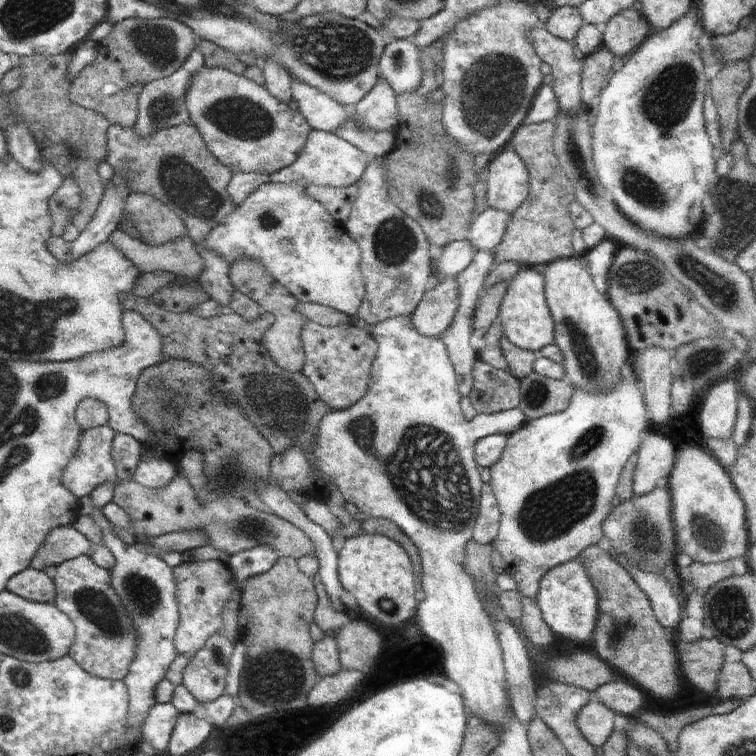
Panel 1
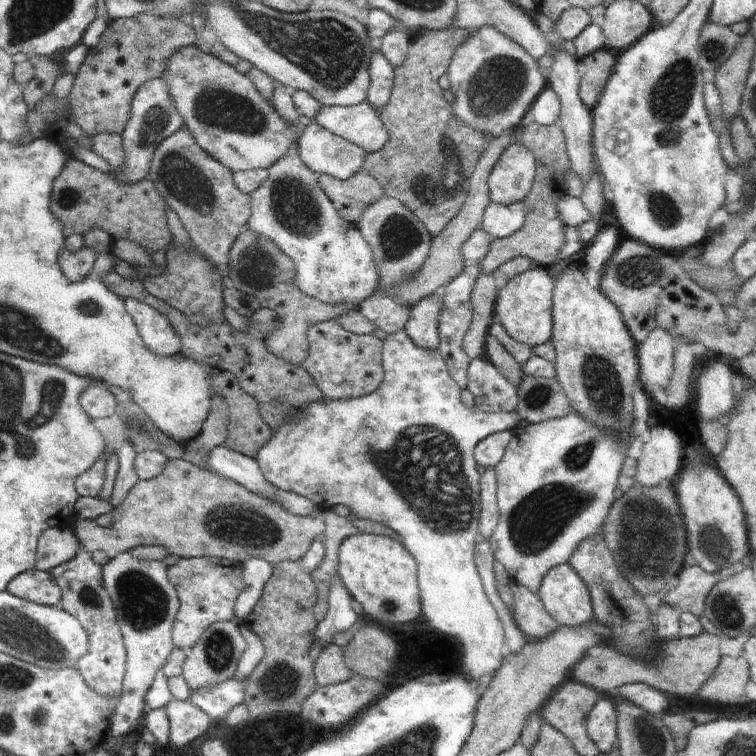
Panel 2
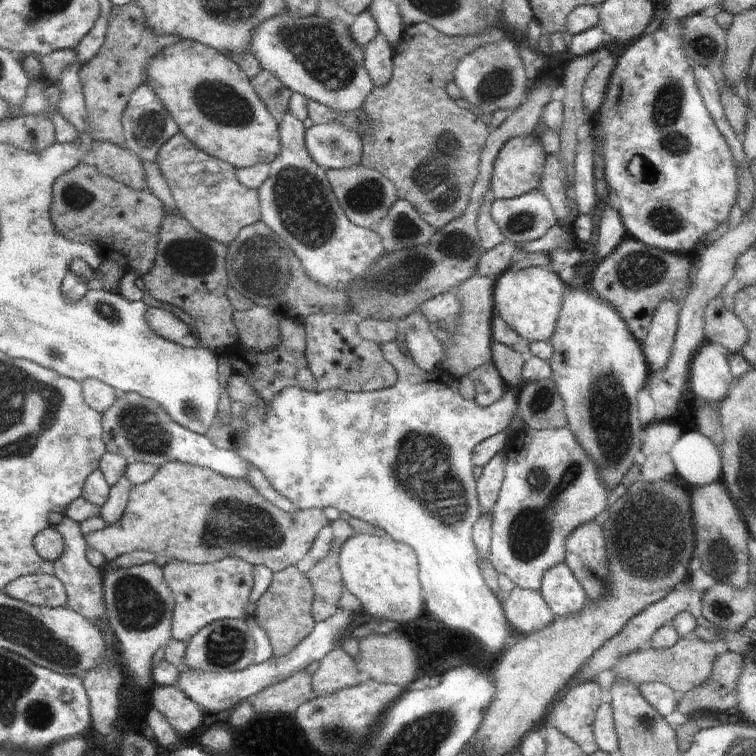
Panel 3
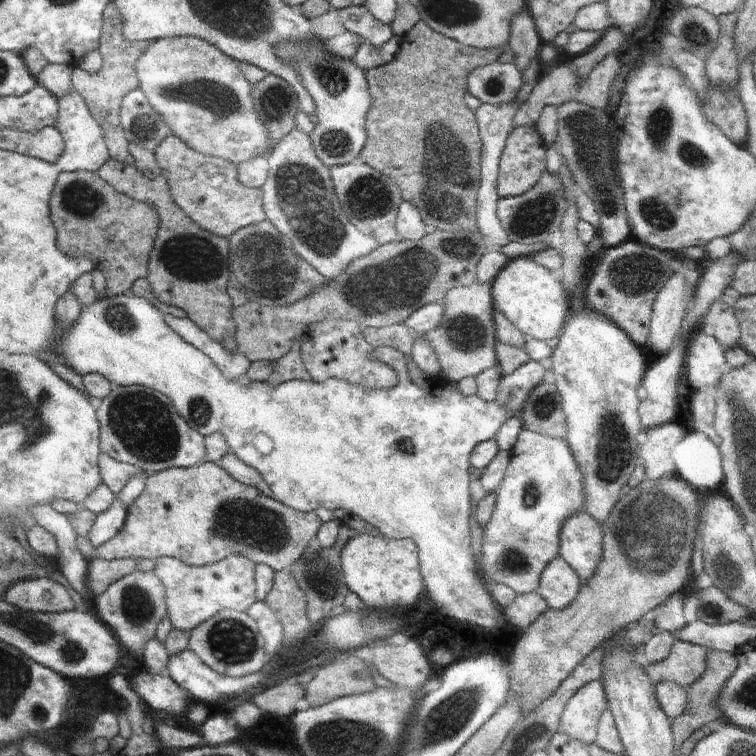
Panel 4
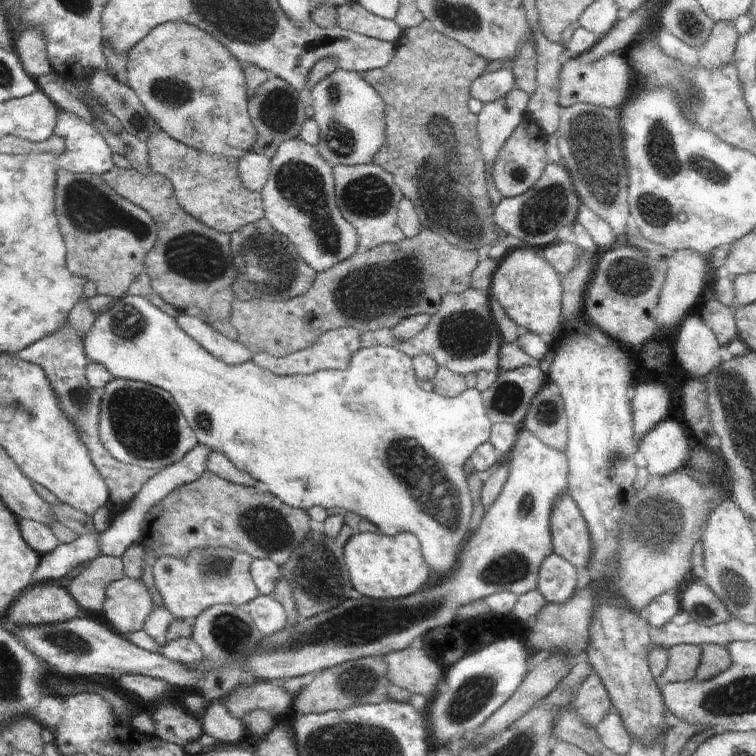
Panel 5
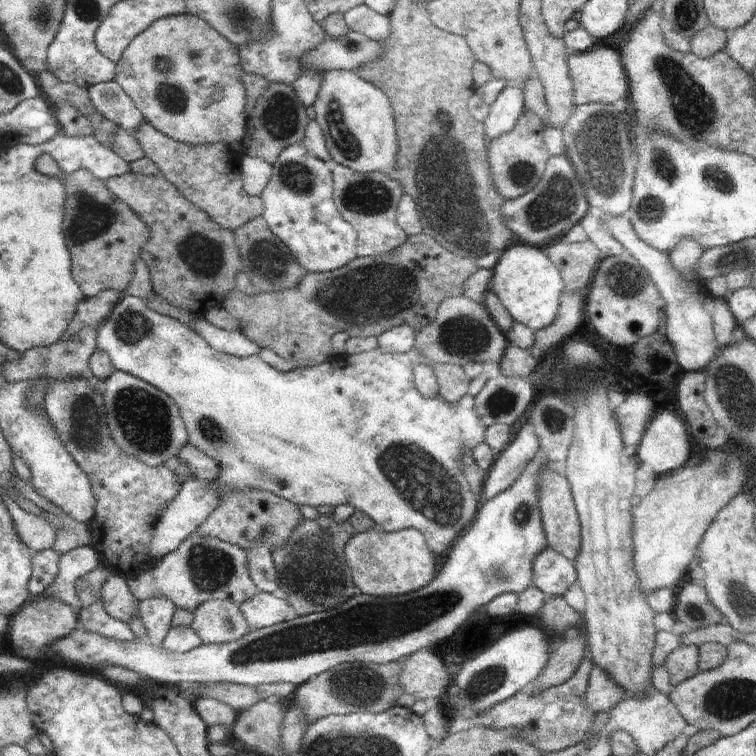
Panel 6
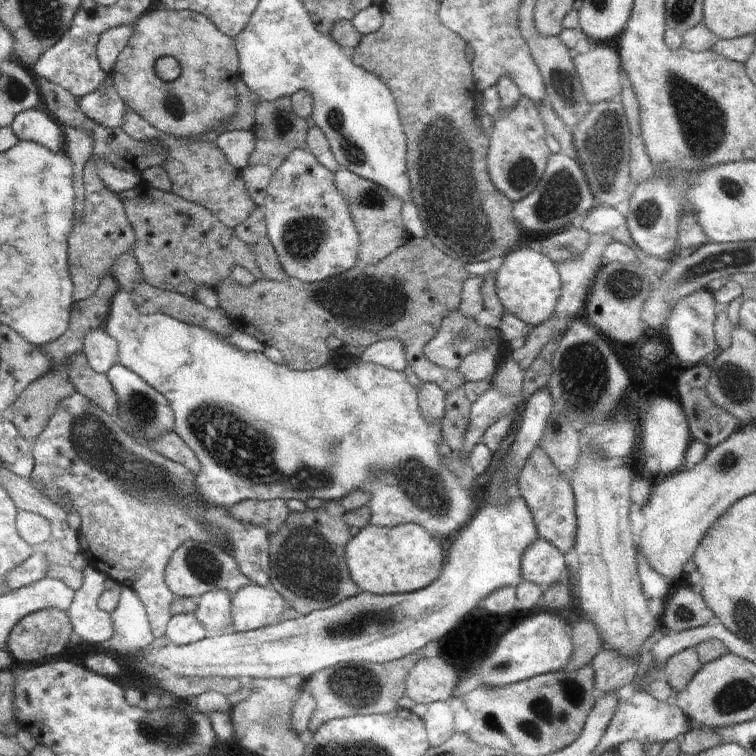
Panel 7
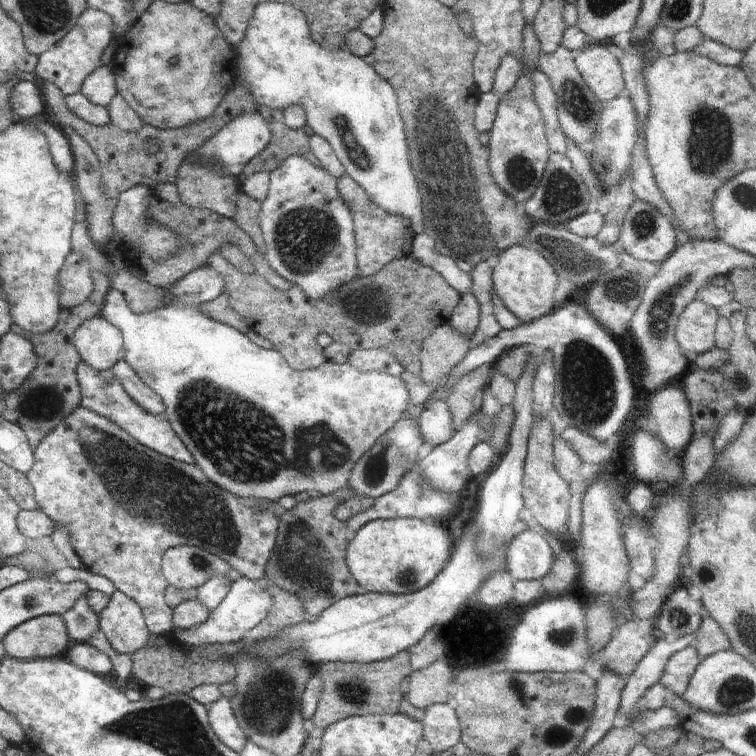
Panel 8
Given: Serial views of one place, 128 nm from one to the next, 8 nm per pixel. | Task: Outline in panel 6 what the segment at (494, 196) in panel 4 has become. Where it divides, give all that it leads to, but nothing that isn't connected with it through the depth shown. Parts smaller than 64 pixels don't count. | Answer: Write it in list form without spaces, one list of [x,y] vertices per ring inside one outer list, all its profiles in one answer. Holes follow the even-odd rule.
[[[510,85],[504,88],[498,94],[498,98],[490,104],[490,112],[484,122],[481,122],[484,136],[492,142],[492,140],[512,132],[524,108],[522,89]]]

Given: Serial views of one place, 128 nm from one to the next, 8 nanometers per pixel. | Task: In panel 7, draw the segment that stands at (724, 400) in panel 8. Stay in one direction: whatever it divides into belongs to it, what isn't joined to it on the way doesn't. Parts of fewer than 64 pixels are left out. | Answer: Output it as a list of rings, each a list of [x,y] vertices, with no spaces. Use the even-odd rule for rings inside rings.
[[[696,365],[690,370],[684,370],[682,376],[678,378],[678,395],[676,397],[682,406],[691,439],[712,448],[727,440],[742,425],[732,414],[728,414],[722,408],[716,408],[716,404],[712,404],[712,400],[706,394],[708,378],[710,378],[710,368],[706,365]]]

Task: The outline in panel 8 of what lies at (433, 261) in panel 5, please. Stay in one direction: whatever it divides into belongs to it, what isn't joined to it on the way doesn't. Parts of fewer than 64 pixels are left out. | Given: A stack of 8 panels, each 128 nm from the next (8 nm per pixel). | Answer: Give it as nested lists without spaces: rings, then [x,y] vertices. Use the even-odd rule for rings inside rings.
[[[214,251],[209,256],[209,264],[225,280],[225,290],[229,292],[229,305],[242,316],[249,324],[249,328],[269,337],[276,351],[282,351],[286,362],[297,371],[318,368],[324,361],[322,348],[316,343],[316,336],[326,332],[328,336],[345,344],[349,349],[384,349],[392,353],[395,359],[403,366],[404,370],[412,372],[416,377],[420,374],[421,362],[419,361],[420,347],[436,328],[448,324],[453,308],[458,306],[461,294],[456,292],[441,274],[434,269],[424,266],[410,255],[394,259],[376,276],[370,278],[356,277],[348,284],[334,289],[325,299],[320,301],[310,300],[304,291],[292,287],[285,293],[276,290],[261,274],[248,273],[232,266],[219,251]]]

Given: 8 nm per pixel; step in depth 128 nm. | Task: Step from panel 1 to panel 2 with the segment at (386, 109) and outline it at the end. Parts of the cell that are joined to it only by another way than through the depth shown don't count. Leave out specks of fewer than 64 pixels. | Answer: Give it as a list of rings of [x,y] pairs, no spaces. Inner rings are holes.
[[[376,51],[372,52],[368,73],[371,84],[366,102],[374,111],[377,111],[390,102],[394,69],[388,64],[388,60],[385,60],[384,56],[380,54],[380,51]]]

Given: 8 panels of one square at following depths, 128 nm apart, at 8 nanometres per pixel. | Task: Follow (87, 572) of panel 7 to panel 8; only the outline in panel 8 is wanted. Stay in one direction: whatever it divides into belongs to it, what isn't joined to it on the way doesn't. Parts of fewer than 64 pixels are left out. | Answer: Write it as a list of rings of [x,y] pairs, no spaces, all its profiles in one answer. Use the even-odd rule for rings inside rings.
[[[87,592],[61,617],[67,628],[68,638],[72,643],[86,642],[93,632],[99,629],[100,617],[88,606]]]

